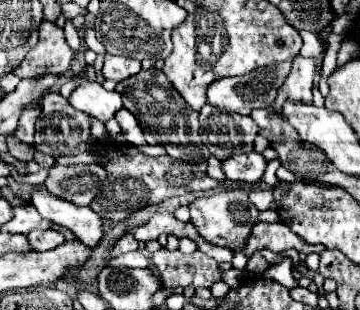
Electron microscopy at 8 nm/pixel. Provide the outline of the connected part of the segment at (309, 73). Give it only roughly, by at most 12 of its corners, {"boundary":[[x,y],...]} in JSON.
{"boundary":[[297,55],[281,85],[273,111],[281,101],[313,101],[317,59]]}

